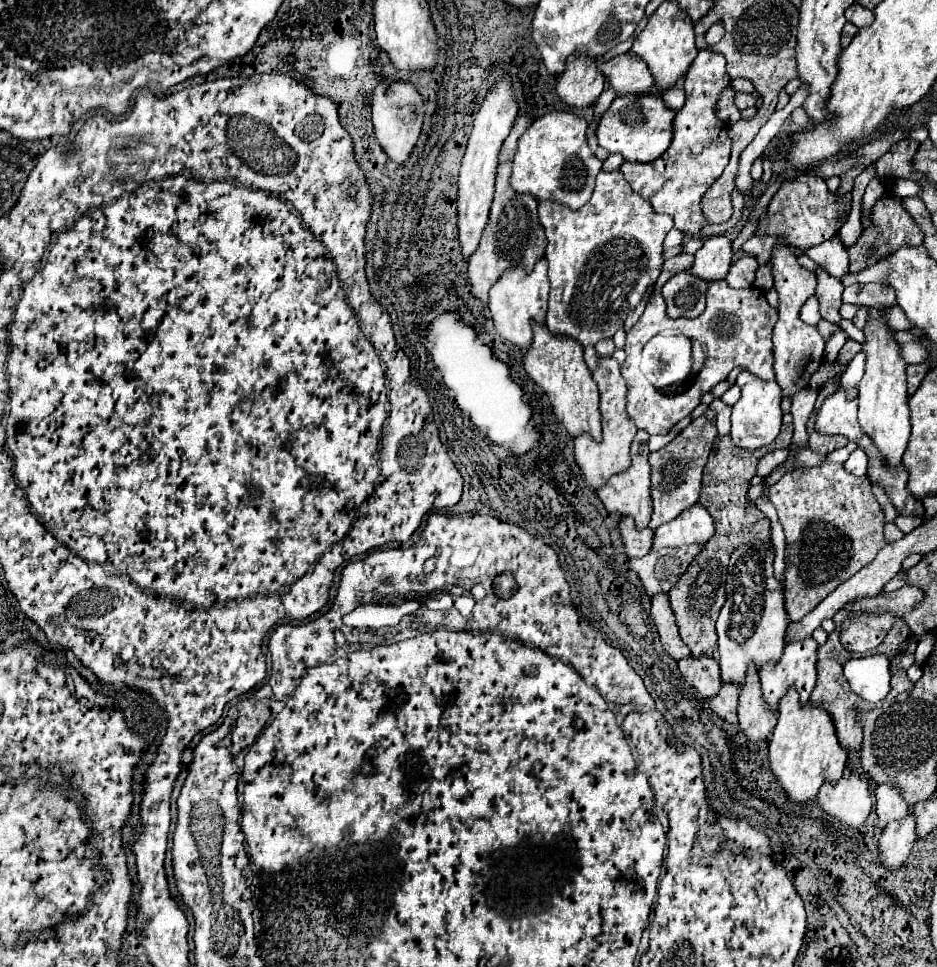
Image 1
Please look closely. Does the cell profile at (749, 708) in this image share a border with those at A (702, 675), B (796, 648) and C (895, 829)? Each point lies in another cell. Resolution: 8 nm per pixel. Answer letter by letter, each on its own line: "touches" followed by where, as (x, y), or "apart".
A: apart
B: touches (762, 693)
C: apart

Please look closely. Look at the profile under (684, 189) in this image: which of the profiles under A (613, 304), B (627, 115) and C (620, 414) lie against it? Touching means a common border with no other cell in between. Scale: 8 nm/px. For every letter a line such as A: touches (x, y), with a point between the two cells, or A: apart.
A: touches (645, 198)
B: touches (663, 152)
C: apart

